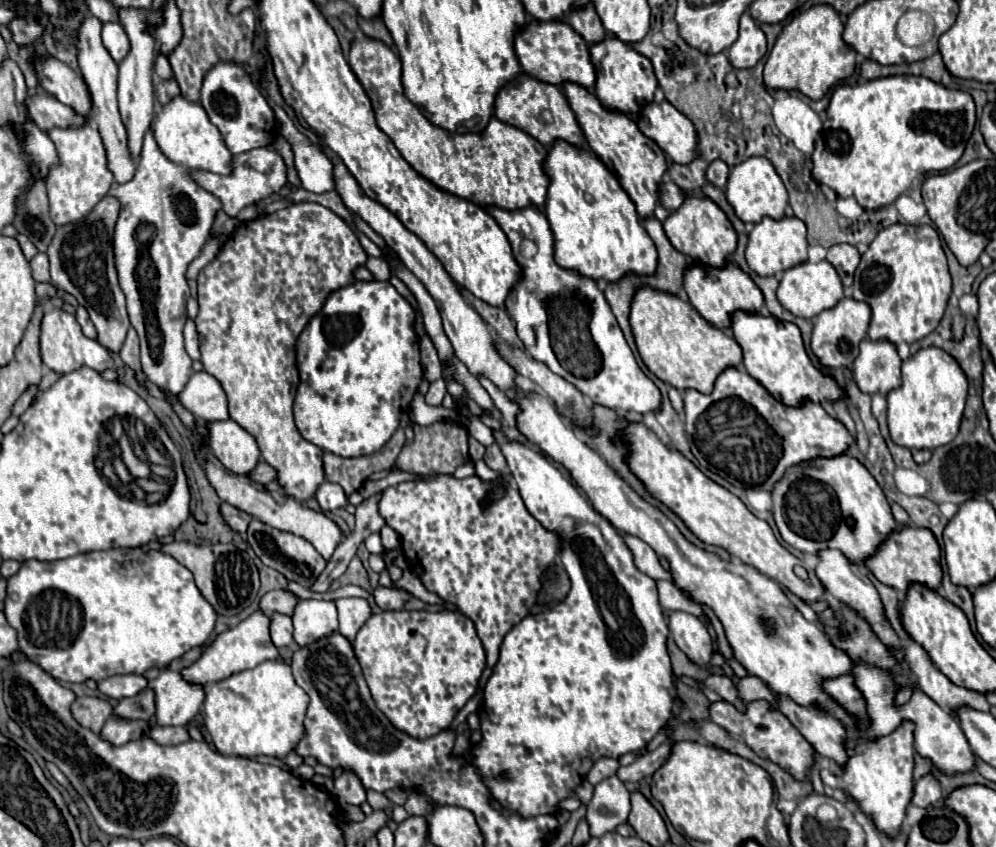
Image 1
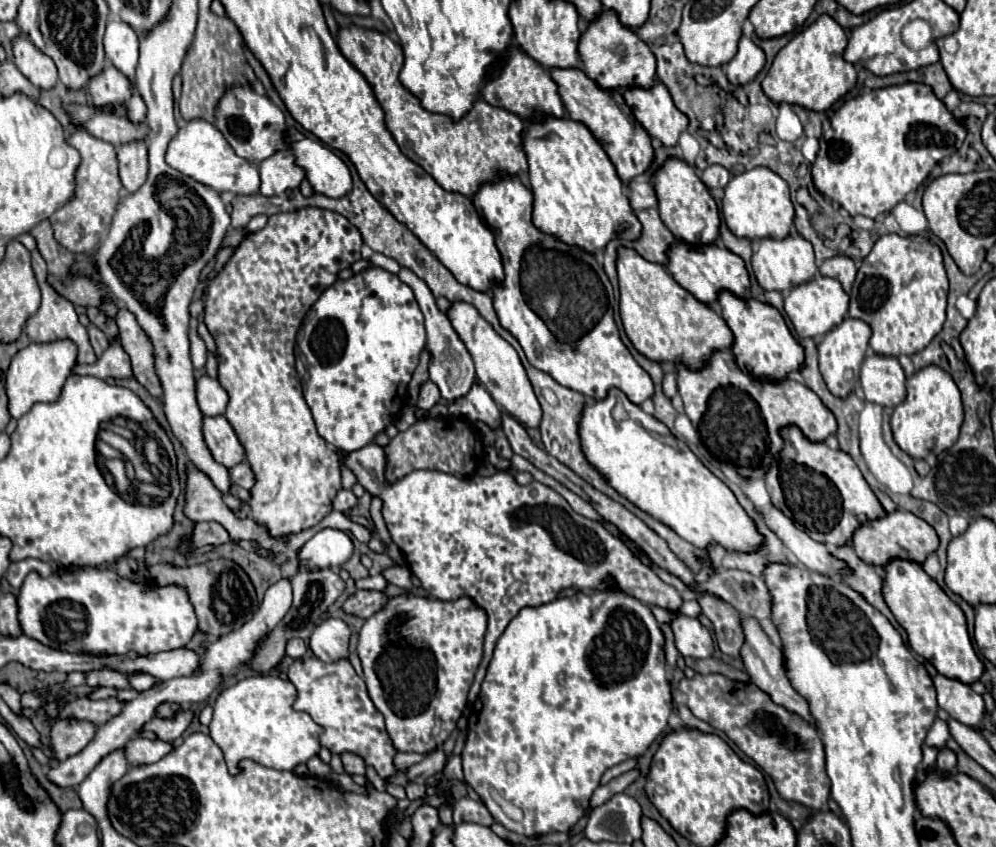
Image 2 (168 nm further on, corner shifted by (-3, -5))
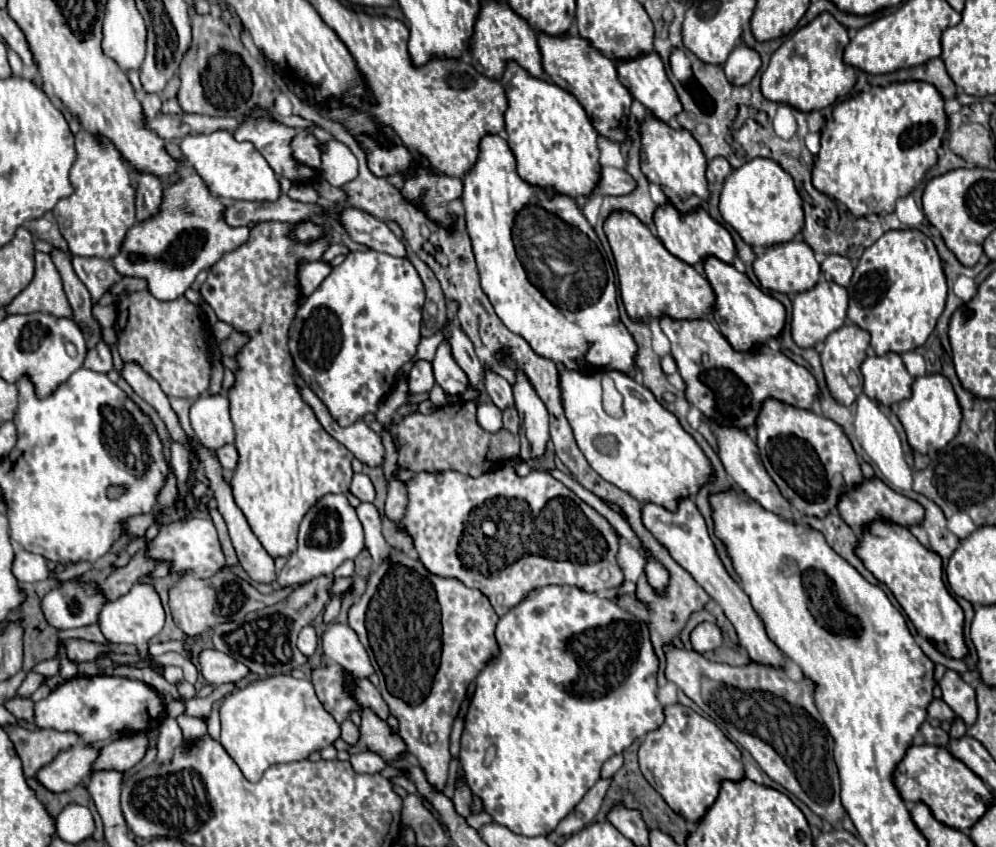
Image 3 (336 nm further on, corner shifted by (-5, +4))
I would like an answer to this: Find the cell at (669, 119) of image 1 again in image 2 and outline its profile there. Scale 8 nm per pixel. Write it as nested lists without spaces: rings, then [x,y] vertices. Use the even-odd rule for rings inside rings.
[[[655,80],[651,88],[629,86],[623,90],[623,98],[647,134],[659,138],[665,146],[675,146],[679,134],[687,130],[687,116],[675,108],[663,82]]]

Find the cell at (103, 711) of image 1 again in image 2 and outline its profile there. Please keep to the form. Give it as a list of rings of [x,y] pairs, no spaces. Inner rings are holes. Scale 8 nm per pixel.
[[[59,720],[51,728],[51,750],[55,762],[63,762],[65,758],[83,750],[91,738],[95,736],[95,726],[89,722],[75,722],[75,720]]]

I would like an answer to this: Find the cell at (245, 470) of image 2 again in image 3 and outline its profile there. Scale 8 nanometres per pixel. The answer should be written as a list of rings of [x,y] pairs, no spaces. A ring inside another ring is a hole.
[[[223,445],[219,451],[217,451],[217,457],[221,461],[221,467],[225,471],[233,471],[237,467],[237,461],[239,461],[239,453],[235,449],[235,445]]]

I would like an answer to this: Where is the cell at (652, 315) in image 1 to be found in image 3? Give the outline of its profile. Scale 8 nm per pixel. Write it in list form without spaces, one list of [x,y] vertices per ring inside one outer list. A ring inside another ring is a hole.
[[[613,213],[605,221],[605,235],[615,257],[621,299],[627,315],[633,317],[633,321],[645,321],[649,317],[691,321],[703,319],[707,313],[713,311],[715,293],[709,281],[695,267],[673,257],[651,233],[651,229],[643,225],[635,215]]]

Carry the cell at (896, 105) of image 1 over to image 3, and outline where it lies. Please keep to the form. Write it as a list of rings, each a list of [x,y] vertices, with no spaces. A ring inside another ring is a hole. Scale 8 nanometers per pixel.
[[[901,81],[901,83],[891,83],[887,87],[871,87],[867,93],[855,95],[843,103],[839,103],[833,109],[833,115],[829,119],[822,130],[820,139],[820,151],[813,165],[813,185],[817,191],[825,193],[825,195],[833,195],[839,203],[843,203],[849,213],[853,217],[863,217],[869,213],[891,213],[895,209],[895,201],[899,197],[905,197],[913,191],[913,187],[923,179],[923,175],[931,169],[931,165],[935,165],[935,147],[941,147],[943,137],[947,133],[947,115],[945,115],[945,107],[943,107],[943,97],[937,93],[937,89],[933,89],[933,85],[925,83],[925,81]]]

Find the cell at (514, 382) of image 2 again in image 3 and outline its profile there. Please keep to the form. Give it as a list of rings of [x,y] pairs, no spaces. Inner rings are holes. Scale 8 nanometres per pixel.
[[[515,369],[513,383],[515,407],[519,413],[519,437],[521,437],[521,453],[523,461],[533,457],[541,457],[545,451],[545,443],[549,439],[549,413],[543,401],[537,397],[533,385],[521,369]]]

